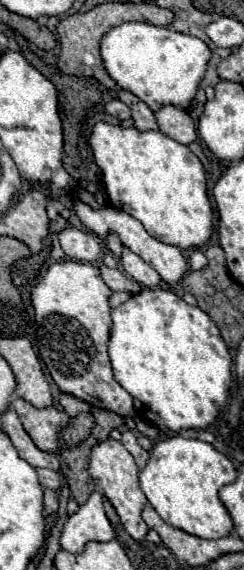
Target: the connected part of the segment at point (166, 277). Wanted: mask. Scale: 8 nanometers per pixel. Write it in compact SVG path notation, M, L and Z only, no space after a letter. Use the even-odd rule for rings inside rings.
M77 201L73 209L75 209L77 217L81 219L81 223L83 223L87 229L91 229L93 233L97 233L97 235L101 235L101 237L105 237L107 231L119 233L121 243L125 243L125 247L129 247L129 249L131 249L133 253L137 253L145 263L149 263L149 265L159 273L159 277L161 277L167 285L179 283L179 281L183 279L183 275L187 273L187 261L185 261L185 257L181 255L181 249L179 249L179 247L173 247L173 245L167 245L167 243L161 243L161 241L157 241L155 237L151 237L151 235L145 231L145 227L143 227L135 217L131 217L129 213L125 213L125 211L121 211L121 209L113 209L113 207L93 209L93 207L85 205L83 201Z

